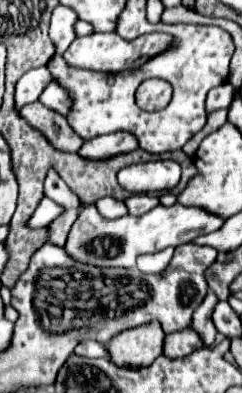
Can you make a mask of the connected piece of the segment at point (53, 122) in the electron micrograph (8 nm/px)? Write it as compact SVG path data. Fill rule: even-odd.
M40 100L26 104L20 114L34 126L38 128L47 140L50 140L58 150L64 152L78 152L80 146L84 144L84 138L78 138L74 130L70 130L70 124L66 118L46 106L42 106Z

